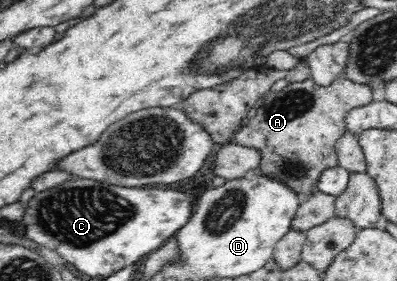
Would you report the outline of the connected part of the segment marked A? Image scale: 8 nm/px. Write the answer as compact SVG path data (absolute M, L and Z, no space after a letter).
M344 76L337 78L325 87L316 85L311 78L302 82L280 84L277 89L270 90L262 98L262 104L257 108L254 118L249 118L248 124L235 132L233 141L260 151L260 164L256 170L260 175L266 175L274 181L280 181L292 189L301 199L306 198L318 191L317 184L321 172L338 165L335 144L346 133L344 120L348 112L353 108L370 104L373 100L372 87L352 82Z

